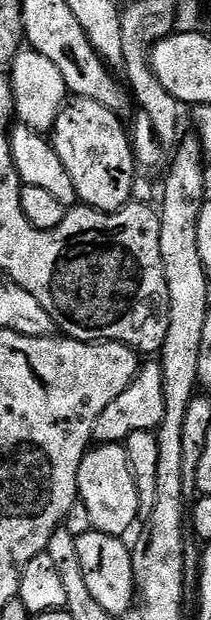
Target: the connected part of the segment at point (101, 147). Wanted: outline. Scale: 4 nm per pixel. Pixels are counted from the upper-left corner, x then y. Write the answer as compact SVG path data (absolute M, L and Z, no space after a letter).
M76 96L66 101L51 131L51 141L63 168L67 168L75 183L77 201L82 206L110 214L128 206L132 199L132 184L139 177L139 167L133 155L133 141L123 123L122 115L103 108L96 100Z

